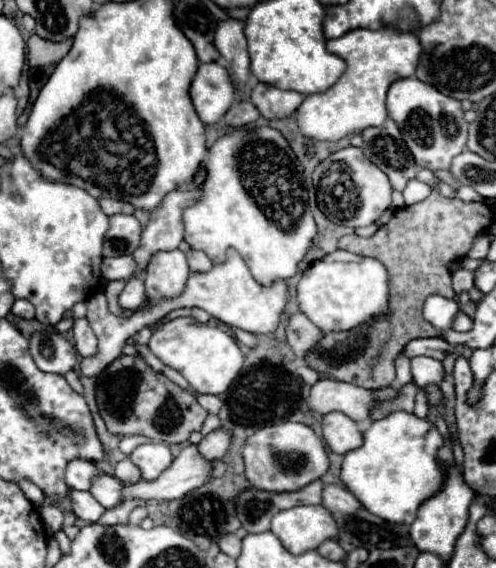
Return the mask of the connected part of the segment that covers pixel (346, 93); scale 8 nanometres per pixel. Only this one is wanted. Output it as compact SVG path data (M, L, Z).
M389 28L351 30L341 38L327 40L327 50L345 60L345 74L329 90L305 96L303 104L295 110L293 116L303 136L331 142L337 142L355 132L363 132L369 126L381 126L387 118L387 88L399 78L413 76L421 56L421 44L417 42L415 34L401 34Z

